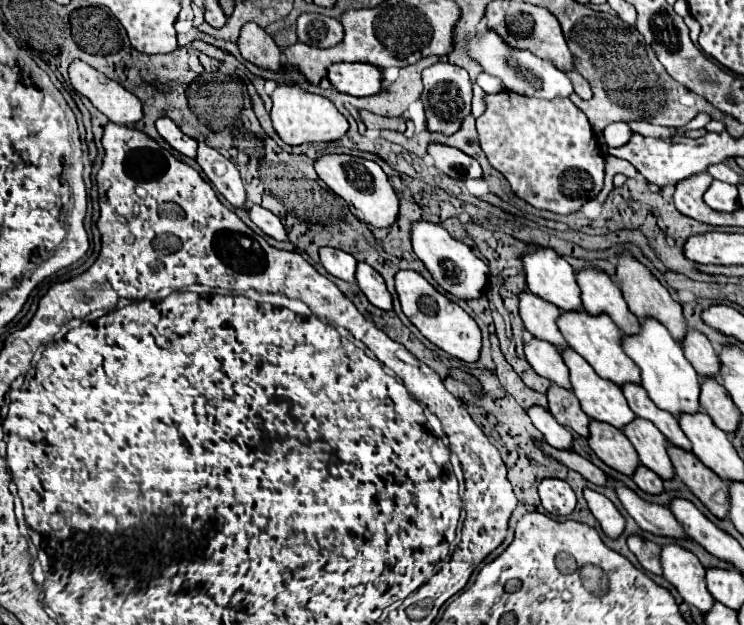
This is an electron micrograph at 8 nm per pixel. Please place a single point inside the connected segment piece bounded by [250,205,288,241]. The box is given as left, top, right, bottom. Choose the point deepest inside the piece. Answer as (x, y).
(265, 221)

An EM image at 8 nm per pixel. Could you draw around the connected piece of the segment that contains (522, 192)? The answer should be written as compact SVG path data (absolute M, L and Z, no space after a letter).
M502 91L496 95L486 95L486 111L476 119L476 131L480 137L480 147L488 157L488 163L498 169L510 183L512 191L536 209L546 209L552 213L574 213L584 203L592 201L604 183L604 157L600 153L598 141L588 125L586 115L570 99L536 99L516 95L512 91Z

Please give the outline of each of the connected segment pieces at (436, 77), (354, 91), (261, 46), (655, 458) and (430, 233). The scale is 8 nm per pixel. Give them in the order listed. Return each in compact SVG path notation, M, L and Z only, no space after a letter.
M438 61L436 65L424 69L424 91L422 91L422 103L426 111L426 125L432 133L444 133L452 135L460 129L462 119L470 113L470 101L472 101L472 83L468 73L462 67L456 67L452 63Z
M332 63L326 77L336 91L352 97L368 97L382 91L382 71L370 63Z
M246 23L236 41L240 55L260 69L280 69L280 49L272 37L256 23Z
M634 419L626 429L624 435L634 445L640 463L654 471L662 481L670 481L676 477L674 467L670 463L668 451L666 451L666 437L654 427L654 423L644 419Z
M418 221L412 225L412 245L416 257L426 265L434 281L456 299L478 299L484 295L484 287L488 281L488 265L474 255L472 247L456 241L442 225L434 225L428 221Z

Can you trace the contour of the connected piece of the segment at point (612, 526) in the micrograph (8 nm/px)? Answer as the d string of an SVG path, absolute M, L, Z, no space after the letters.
M584 489L584 497L588 501L588 507L590 507L592 515L598 519L604 535L610 537L610 539L620 537L624 533L626 519L614 507L614 503L606 495L602 495L602 493L594 491L594 489Z

